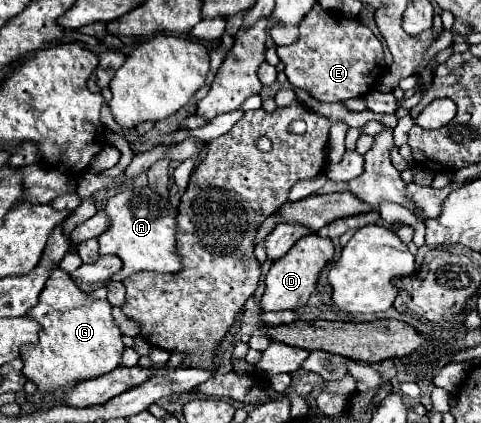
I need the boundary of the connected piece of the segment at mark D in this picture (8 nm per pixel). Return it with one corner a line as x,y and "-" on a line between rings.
309,233
301,237
285,257
273,261
267,279
265,279
265,293
261,299
263,311
283,311
283,309
297,309
303,307
309,299
309,295
315,289
319,271
327,265
327,261
333,259
333,241
319,237
317,233

